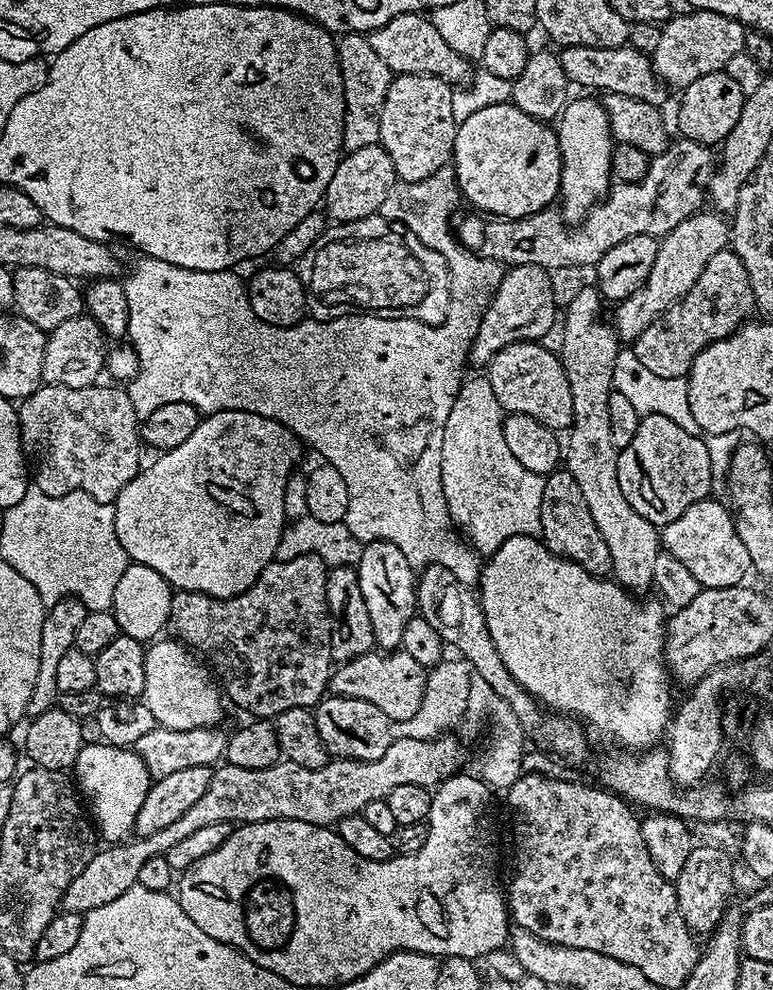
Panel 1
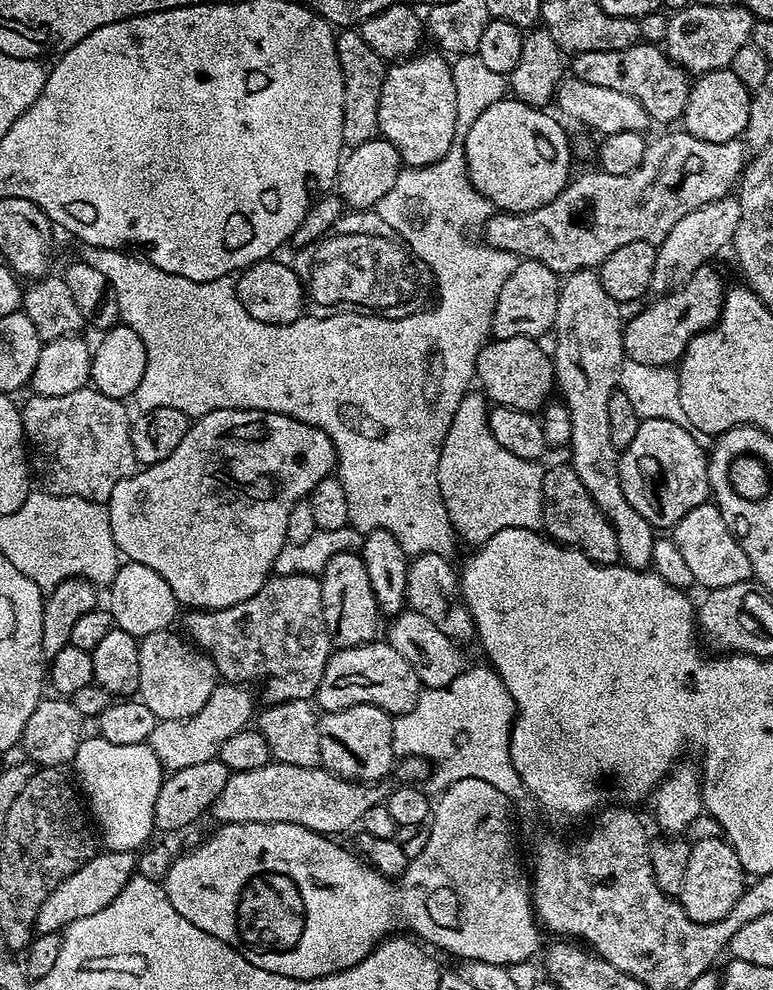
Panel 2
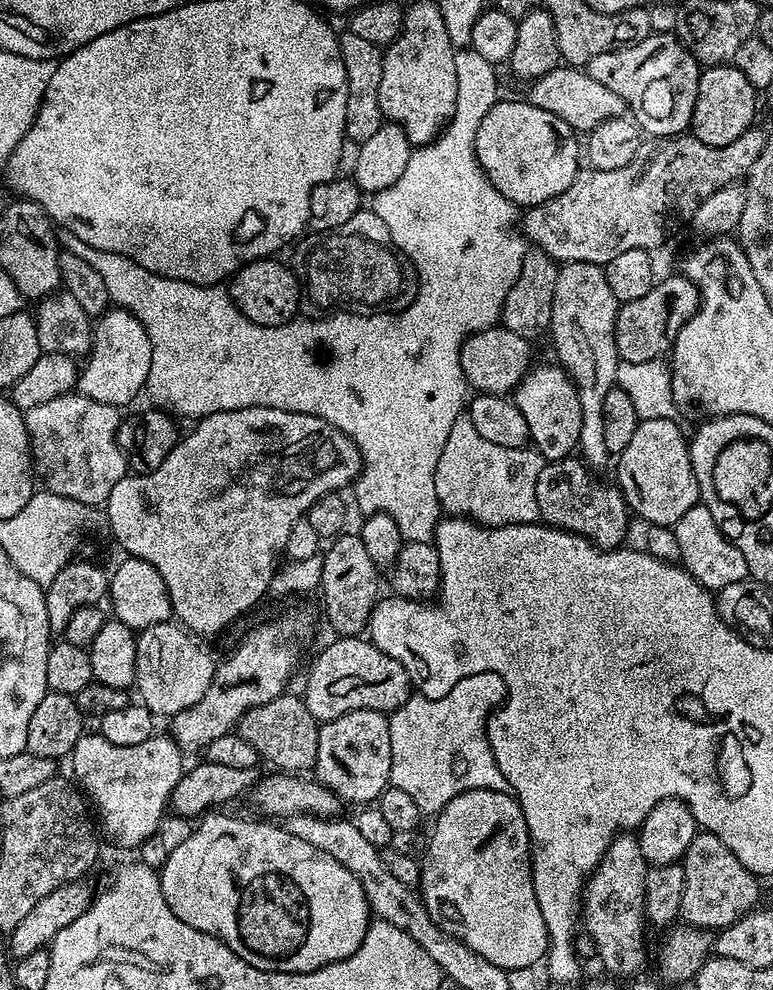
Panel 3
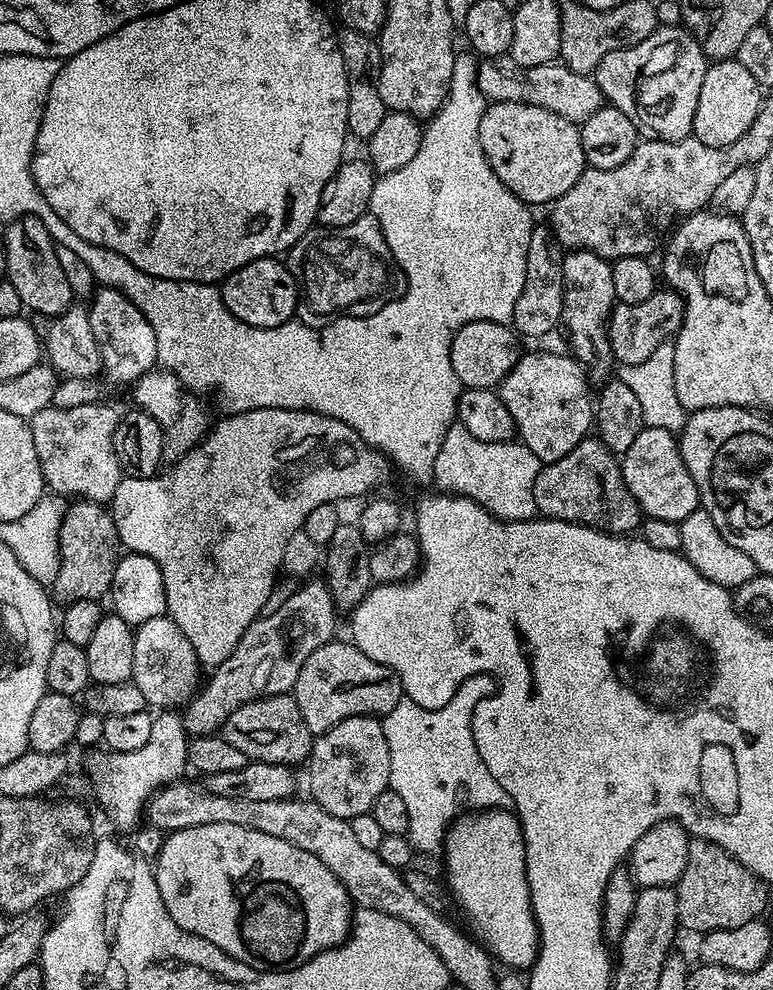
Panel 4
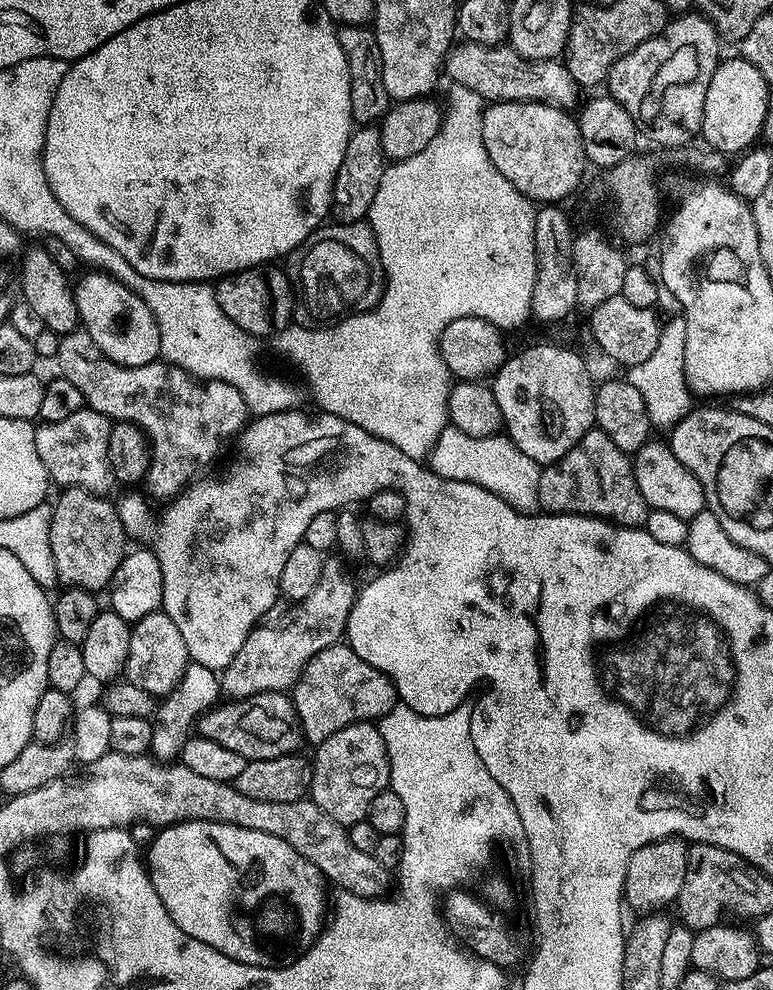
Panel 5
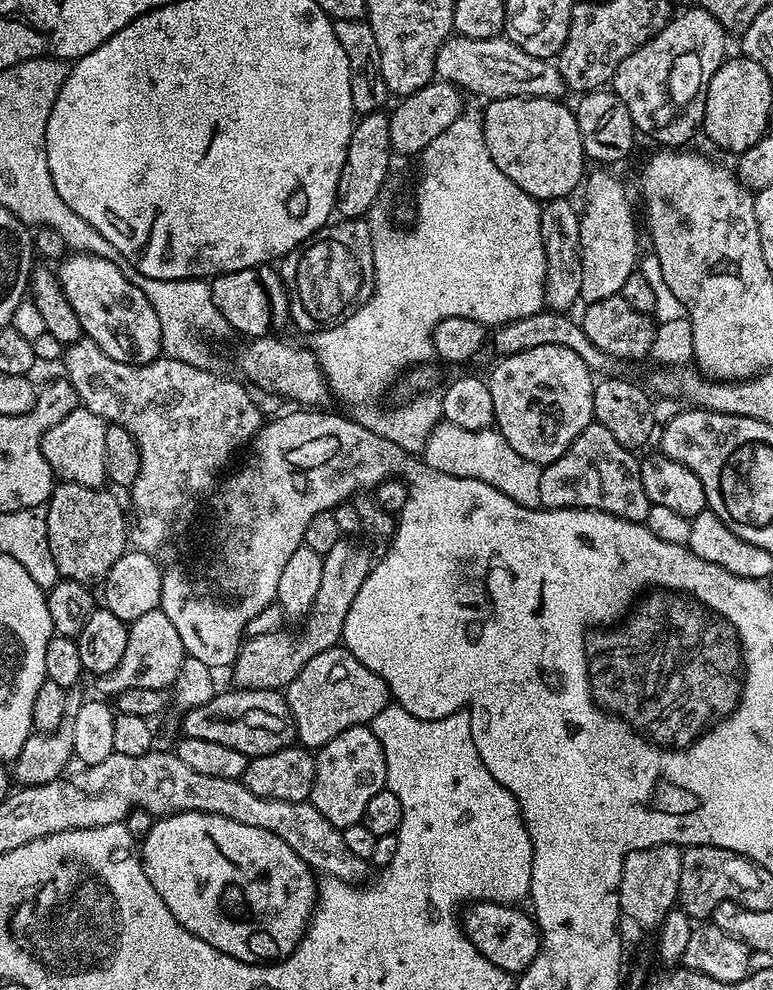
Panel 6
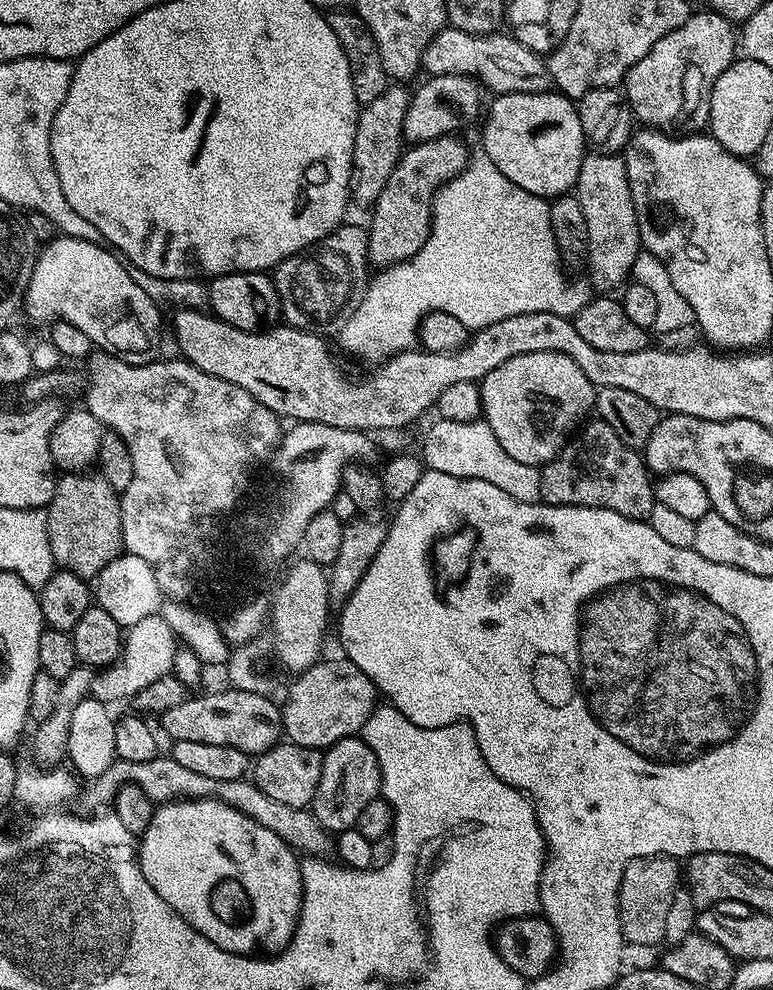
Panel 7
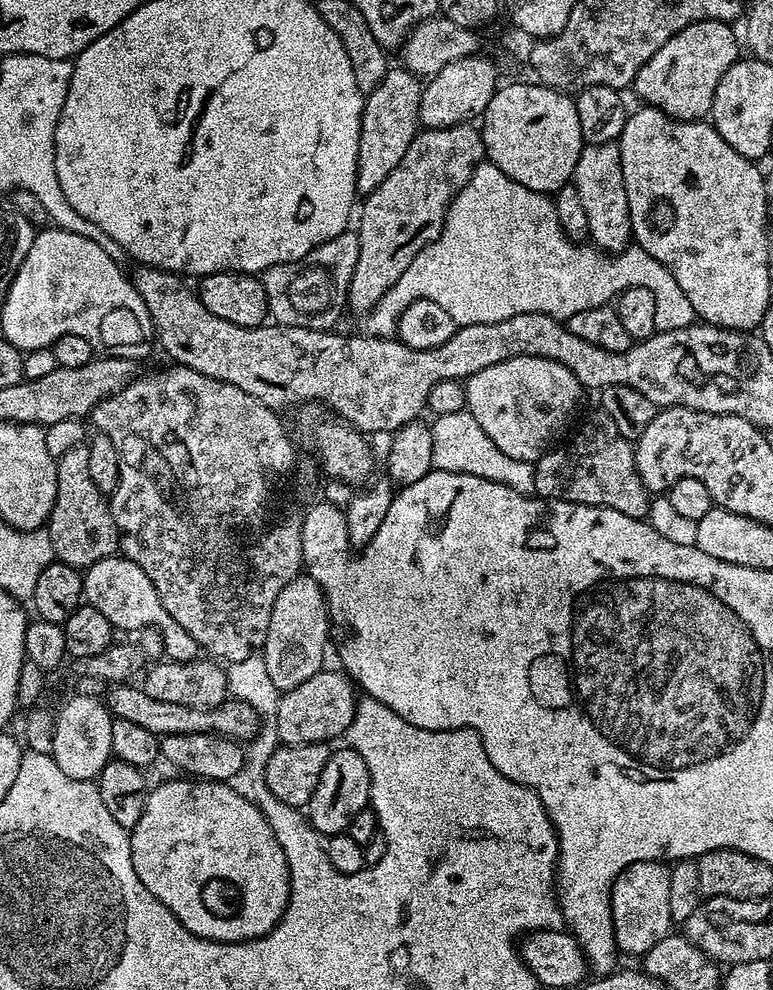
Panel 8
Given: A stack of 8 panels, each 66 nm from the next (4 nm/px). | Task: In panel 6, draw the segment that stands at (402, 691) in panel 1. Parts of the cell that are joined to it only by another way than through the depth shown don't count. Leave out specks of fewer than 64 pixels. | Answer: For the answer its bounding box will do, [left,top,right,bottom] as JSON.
[286,646,389,750]

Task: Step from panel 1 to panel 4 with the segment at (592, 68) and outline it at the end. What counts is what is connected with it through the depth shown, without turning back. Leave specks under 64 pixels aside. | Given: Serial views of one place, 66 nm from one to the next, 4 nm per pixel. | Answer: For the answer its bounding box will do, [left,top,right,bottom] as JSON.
[594,27,709,140]

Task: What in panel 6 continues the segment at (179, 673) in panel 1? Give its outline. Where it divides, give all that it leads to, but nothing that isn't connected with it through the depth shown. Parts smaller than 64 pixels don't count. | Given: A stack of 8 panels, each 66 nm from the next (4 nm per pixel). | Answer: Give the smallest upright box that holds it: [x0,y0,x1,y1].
[98,609,186,698]

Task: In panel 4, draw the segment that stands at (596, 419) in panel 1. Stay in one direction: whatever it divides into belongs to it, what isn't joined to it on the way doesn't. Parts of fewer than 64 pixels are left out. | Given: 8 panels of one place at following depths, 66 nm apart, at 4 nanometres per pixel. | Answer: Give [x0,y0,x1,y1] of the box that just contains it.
[562,249,617,369]

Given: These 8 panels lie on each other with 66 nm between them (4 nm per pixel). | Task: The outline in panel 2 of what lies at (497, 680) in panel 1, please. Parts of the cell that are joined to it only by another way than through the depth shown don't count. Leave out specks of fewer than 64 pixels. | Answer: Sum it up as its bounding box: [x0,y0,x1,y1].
[406,554,476,642]

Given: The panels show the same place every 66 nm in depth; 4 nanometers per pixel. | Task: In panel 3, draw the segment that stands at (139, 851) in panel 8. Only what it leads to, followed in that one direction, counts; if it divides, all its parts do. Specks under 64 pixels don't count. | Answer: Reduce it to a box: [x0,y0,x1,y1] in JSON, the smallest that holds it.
[158,814,370,972]

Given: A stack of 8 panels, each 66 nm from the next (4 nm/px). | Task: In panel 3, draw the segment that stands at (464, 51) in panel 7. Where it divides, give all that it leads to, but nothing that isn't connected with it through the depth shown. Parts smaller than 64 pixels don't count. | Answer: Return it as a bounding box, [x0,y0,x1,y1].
[526,66,626,134]

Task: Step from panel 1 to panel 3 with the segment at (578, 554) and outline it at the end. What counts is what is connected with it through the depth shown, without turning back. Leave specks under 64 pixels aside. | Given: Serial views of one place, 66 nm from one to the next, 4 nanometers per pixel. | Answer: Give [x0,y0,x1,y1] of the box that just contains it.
[534,455,630,549]

